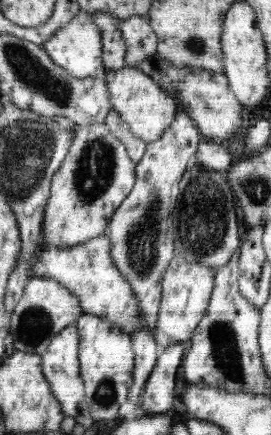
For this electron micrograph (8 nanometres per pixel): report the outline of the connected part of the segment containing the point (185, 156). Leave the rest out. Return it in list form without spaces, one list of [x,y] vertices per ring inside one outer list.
[[[185,112],[174,114],[171,126],[156,140],[146,144],[143,156],[135,160],[135,184],[128,197],[116,208],[107,225],[106,235],[110,240],[110,258],[116,270],[126,278],[140,307],[142,325],[131,333],[131,344],[135,351],[133,369],[134,384],[128,399],[137,403],[153,367],[158,353],[153,332],[157,325],[162,295],[162,279],[168,265],[176,256],[173,234],[174,207],[179,197],[179,183],[187,167],[193,162],[203,135],[194,120]]]

